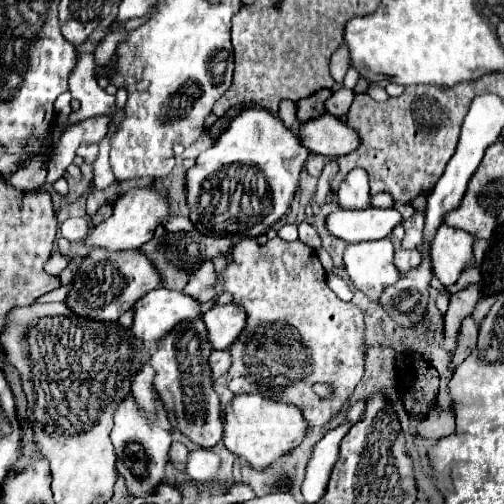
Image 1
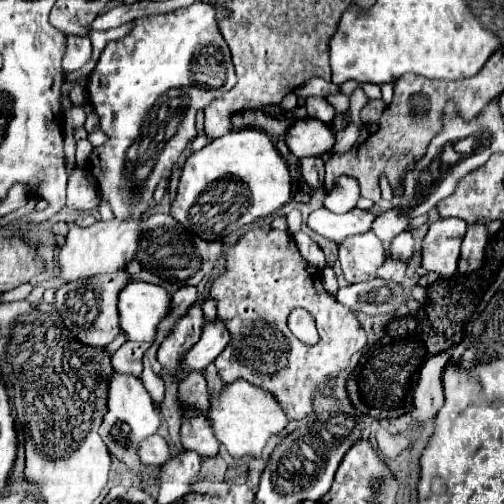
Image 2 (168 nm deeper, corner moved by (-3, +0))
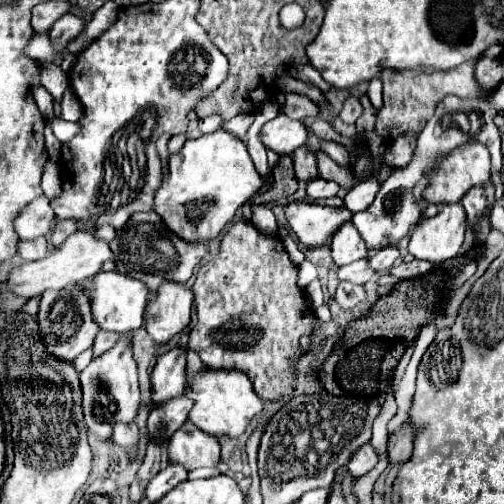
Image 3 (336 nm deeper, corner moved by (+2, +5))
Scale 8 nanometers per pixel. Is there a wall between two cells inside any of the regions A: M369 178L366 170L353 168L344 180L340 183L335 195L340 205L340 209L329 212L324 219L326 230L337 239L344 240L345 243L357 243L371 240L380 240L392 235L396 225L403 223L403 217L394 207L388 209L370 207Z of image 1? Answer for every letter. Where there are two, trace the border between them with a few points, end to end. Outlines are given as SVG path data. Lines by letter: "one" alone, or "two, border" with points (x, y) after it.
A: two, border (369, 207), (351, 210), (340, 209)

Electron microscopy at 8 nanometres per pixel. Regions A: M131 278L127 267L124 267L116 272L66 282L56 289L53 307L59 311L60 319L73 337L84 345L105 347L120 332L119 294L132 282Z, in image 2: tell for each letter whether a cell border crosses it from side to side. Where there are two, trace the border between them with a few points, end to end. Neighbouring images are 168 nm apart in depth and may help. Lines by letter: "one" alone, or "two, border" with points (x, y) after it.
A: one

